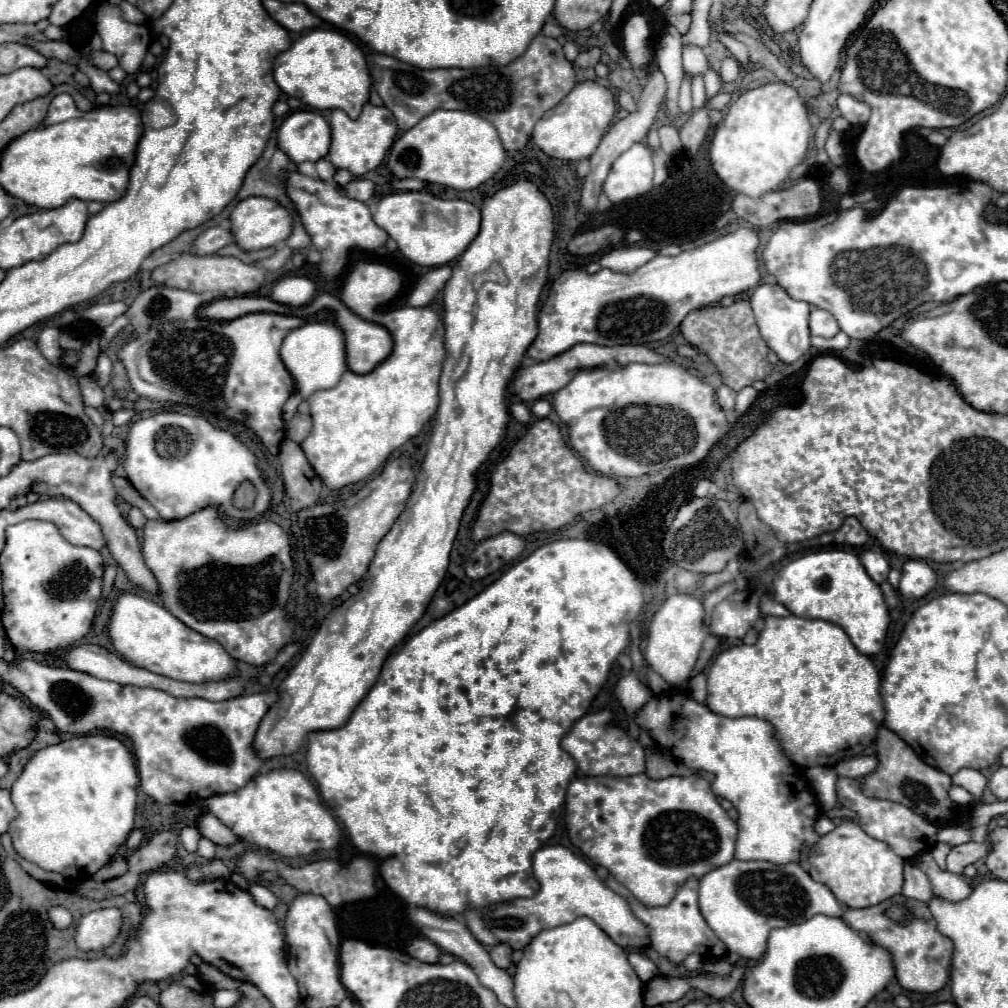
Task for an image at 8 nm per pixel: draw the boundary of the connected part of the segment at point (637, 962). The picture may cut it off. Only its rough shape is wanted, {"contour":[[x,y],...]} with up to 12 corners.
{"contour":[[638,951],[628,953],[628,961],[642,979],[650,981],[658,975],[654,961]]}

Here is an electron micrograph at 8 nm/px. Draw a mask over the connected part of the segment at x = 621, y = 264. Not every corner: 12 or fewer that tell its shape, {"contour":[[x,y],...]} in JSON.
{"contour":[[636,245],[616,247],[602,255],[600,265],[630,273],[656,253]]}

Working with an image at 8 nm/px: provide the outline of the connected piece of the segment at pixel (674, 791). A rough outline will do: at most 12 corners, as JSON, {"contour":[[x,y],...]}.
{"contour":[[576,777],[572,845],[642,905],[734,859],[702,777]]}

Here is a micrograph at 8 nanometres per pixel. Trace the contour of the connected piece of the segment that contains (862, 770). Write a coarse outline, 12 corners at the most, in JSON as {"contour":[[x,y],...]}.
{"contour":[[860,755],[836,765],[840,777],[860,779],[874,771],[878,759]]}

